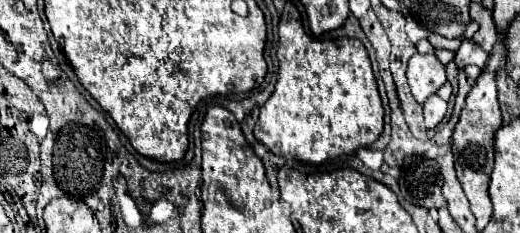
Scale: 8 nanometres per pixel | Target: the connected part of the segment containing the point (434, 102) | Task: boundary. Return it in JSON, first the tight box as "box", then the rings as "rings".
{"box":[423,95,447,129],"rings":[[[431,95],[425,103],[423,103],[423,113],[425,113],[425,125],[429,129],[437,127],[441,123],[441,119],[447,113],[447,101],[443,101],[439,95]]]}

